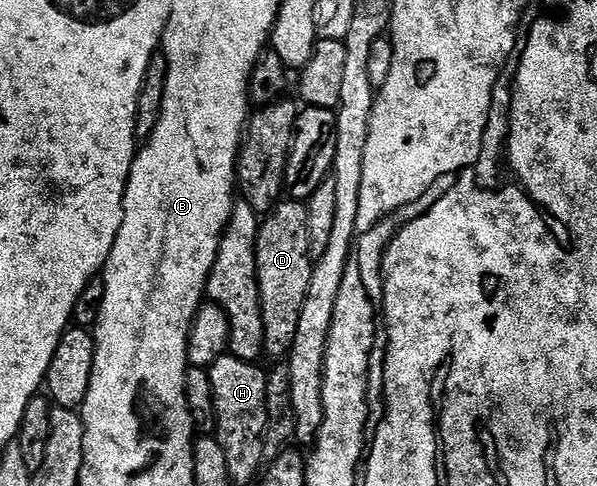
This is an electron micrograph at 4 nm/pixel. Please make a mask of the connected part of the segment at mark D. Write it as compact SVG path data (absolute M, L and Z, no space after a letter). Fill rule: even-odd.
M281 200L276 209L261 221L260 236L256 240L256 275L260 289L260 307L264 321L264 354L272 360L287 359L292 351L294 336L298 336L298 318L302 316L302 304L306 300L306 288L310 288L310 276L314 259L310 254L310 228L308 207L303 202Z

